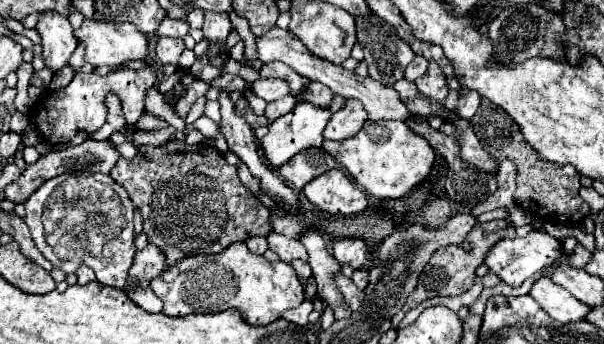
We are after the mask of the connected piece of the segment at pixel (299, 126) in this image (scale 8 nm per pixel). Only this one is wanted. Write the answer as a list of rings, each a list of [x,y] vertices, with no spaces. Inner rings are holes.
[[[298,101],[296,107],[290,113],[286,113],[286,115],[282,115],[276,121],[270,123],[268,135],[260,141],[268,163],[272,167],[280,167],[280,165],[288,163],[294,155],[298,155],[298,153],[302,153],[306,149],[322,147],[322,131],[328,125],[330,117],[332,117],[332,109],[324,109],[324,107],[316,107],[312,103]]]

